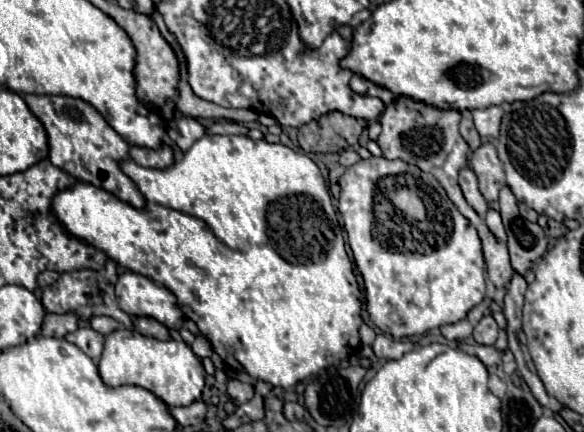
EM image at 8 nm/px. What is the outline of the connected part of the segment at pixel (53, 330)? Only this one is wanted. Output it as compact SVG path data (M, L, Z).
M65 312L65 314L47 314L45 324L41 328L41 332L45 336L53 336L53 338L63 338L69 332L75 332L79 328L81 318L75 312Z

